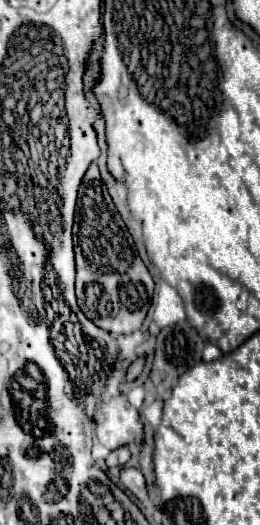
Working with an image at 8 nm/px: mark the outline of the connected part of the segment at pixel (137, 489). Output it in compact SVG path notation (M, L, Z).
M123 467L123 469L121 469L121 483L123 483L139 501L147 501L147 499L149 499L147 483L145 483L145 477L141 475L139 469Z

